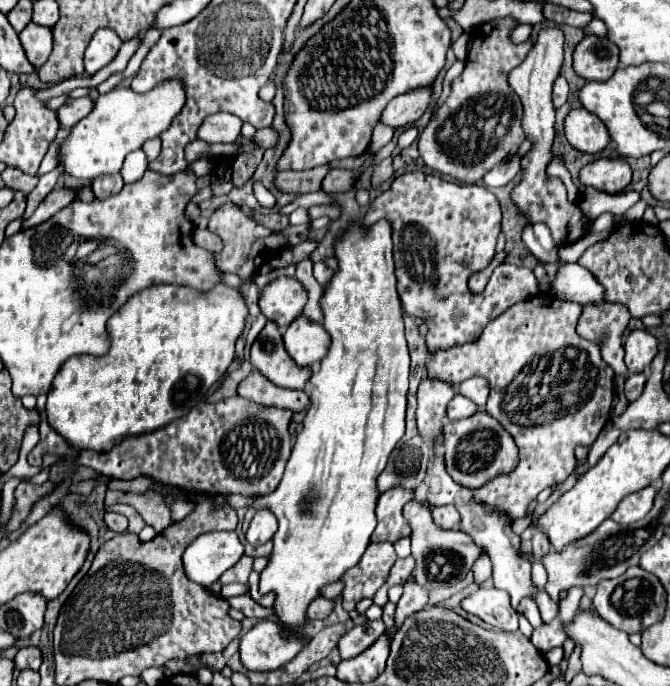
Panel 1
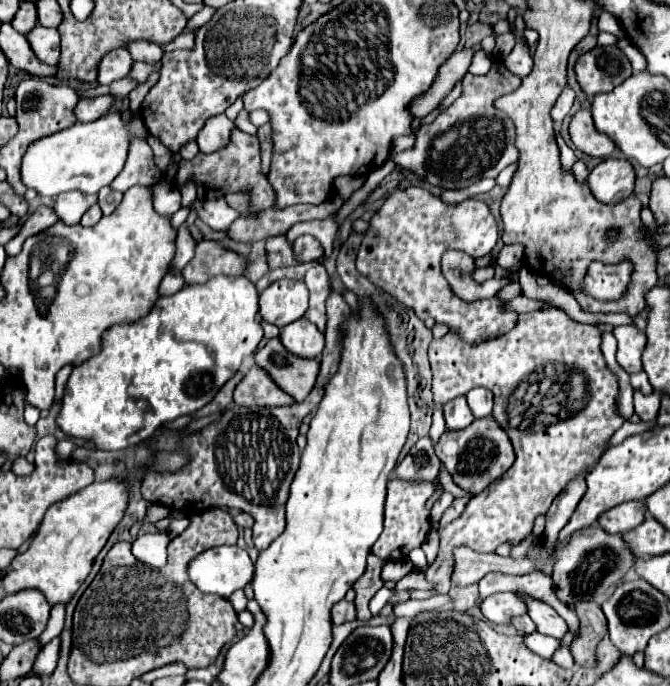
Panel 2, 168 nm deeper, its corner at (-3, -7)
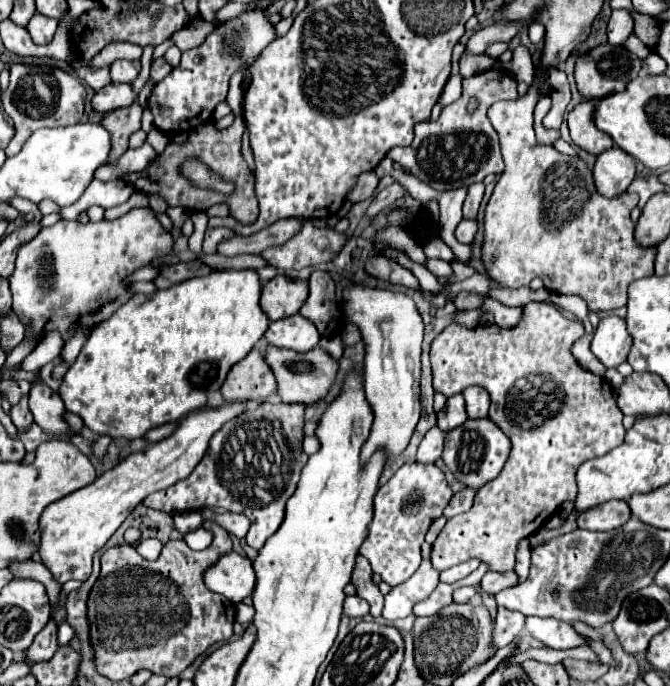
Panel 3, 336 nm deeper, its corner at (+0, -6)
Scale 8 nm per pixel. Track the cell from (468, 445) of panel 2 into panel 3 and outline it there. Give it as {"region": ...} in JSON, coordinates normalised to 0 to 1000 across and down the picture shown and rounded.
{"region":[[[722,608],[722,611],[699,611],[687,622],[669,628],[660,669],[684,701],[690,701],[696,710],[716,713],[746,690],[758,663],[761,663],[761,640],[734,611]]]}

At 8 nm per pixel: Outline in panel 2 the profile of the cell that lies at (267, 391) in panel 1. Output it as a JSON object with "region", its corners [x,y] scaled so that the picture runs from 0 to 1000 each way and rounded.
{"region":[[[384,531],[354,560],[348,586],[354,592],[434,592],[440,583],[425,574]]]}

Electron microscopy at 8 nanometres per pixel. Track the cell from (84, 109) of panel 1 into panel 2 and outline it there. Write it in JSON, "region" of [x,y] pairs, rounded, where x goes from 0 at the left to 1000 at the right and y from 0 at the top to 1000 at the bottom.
{"region":[[[145,140],[145,143],[118,146],[118,152],[112,155],[112,172],[115,178],[139,178],[151,172],[154,166],[160,166],[166,155],[169,155],[169,140]]]}

